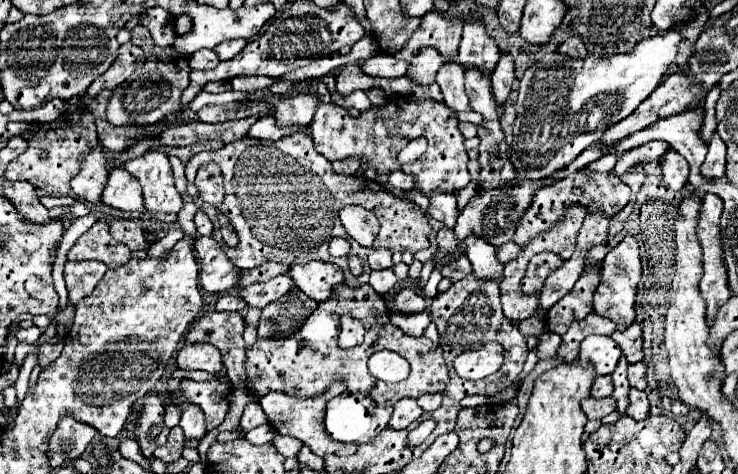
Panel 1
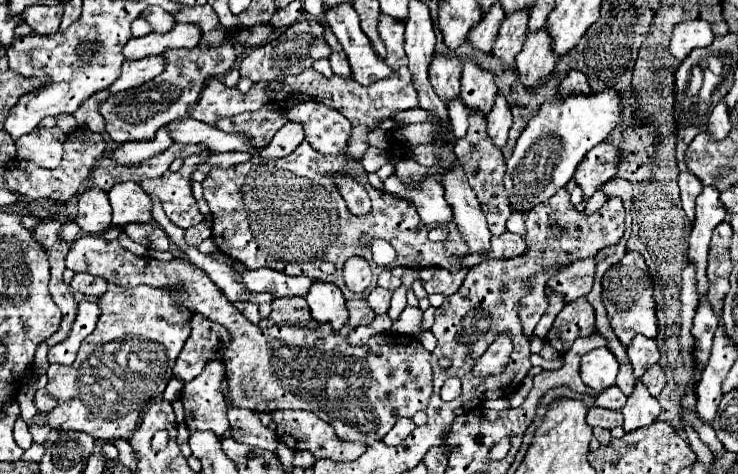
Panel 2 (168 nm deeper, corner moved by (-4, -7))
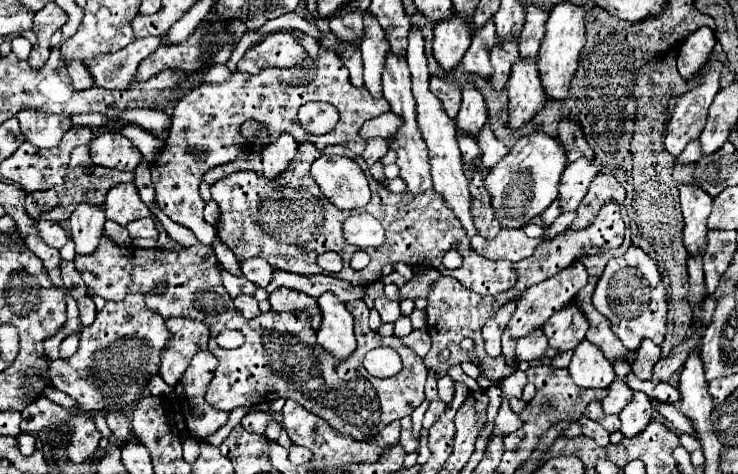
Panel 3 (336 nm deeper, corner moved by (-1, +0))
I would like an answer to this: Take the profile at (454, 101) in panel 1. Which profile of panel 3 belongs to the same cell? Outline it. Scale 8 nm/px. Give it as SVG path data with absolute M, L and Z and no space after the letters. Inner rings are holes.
M459 135L459 137L457 137L457 141L459 141L459 147L461 147L463 161L465 161L467 165L471 165L471 163L479 157L479 153L481 153L481 149L479 149L477 141L475 141L473 137L469 137L469 135Z

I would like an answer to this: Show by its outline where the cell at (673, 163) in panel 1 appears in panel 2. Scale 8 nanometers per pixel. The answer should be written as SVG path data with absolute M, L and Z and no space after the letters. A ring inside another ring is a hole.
M680 172L678 186L680 186L682 208L684 208L686 216L690 218L690 222L694 222L694 200L702 192L704 186L700 184L700 180L696 180L696 176L692 176L692 172Z

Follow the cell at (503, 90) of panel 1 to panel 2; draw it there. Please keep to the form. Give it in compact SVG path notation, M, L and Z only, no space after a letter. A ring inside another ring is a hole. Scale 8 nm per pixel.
M502 94L496 96L494 108L492 112L486 116L488 120L488 136L492 138L492 142L502 148L506 144L508 138L508 130L512 126L512 112L510 112L510 104L506 102L506 98Z

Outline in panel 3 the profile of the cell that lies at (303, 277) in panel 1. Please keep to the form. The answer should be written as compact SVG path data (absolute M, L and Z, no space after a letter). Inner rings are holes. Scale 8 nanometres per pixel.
M323 293L317 301L323 311L323 321L317 331L317 343L325 351L333 353L337 361L349 359L353 355L353 349L357 347L353 335L353 315L341 301L337 301L333 293Z

